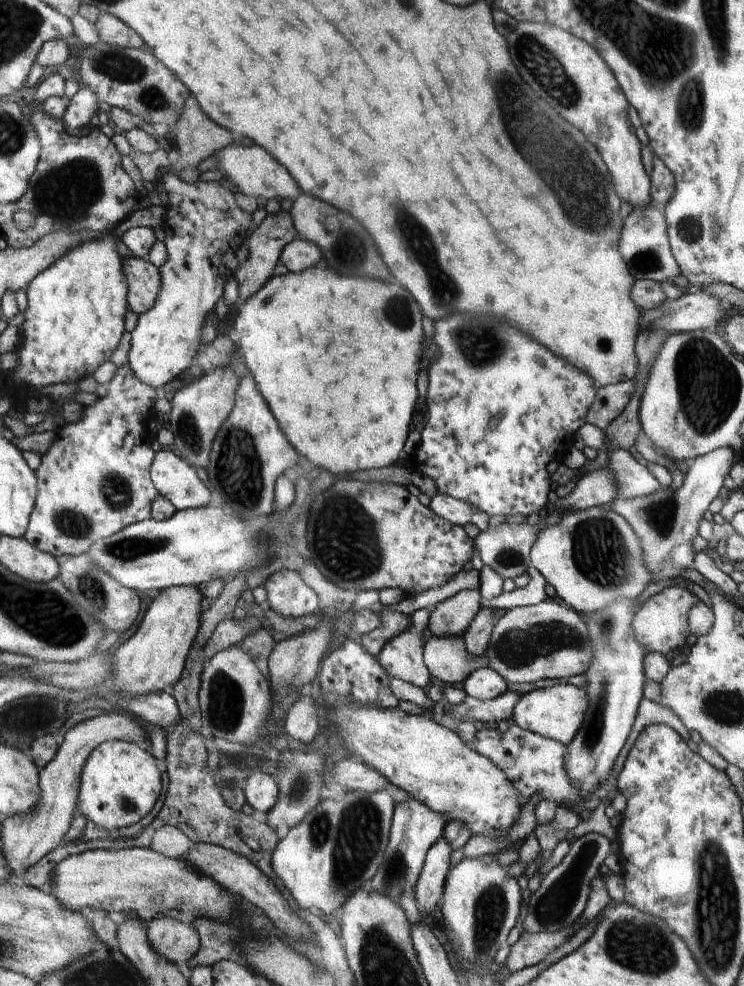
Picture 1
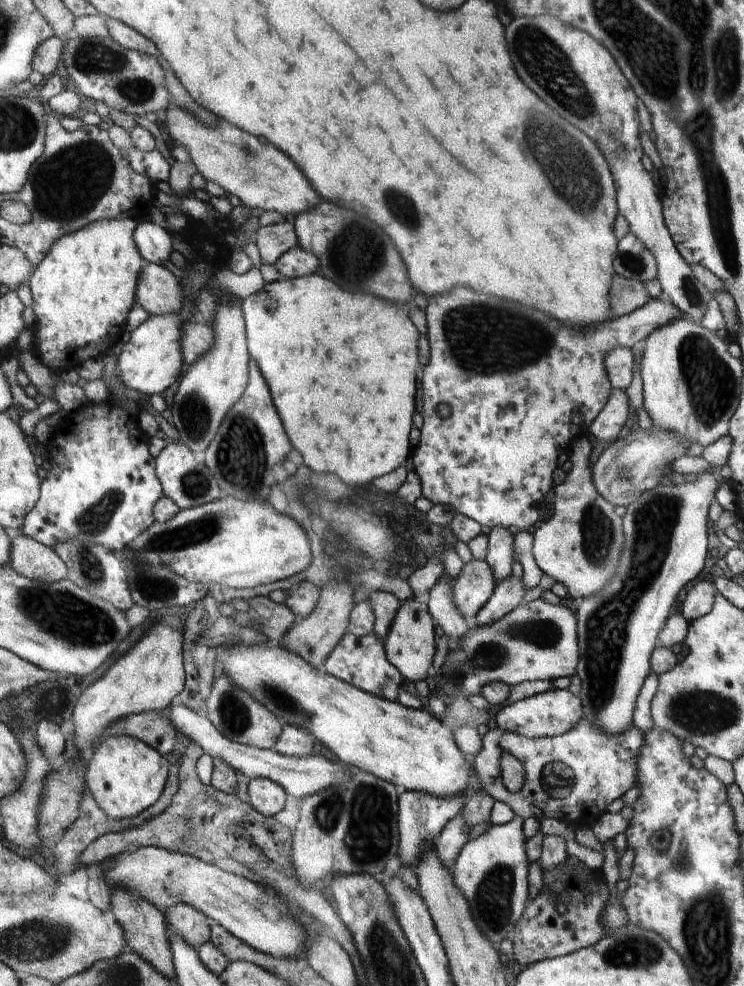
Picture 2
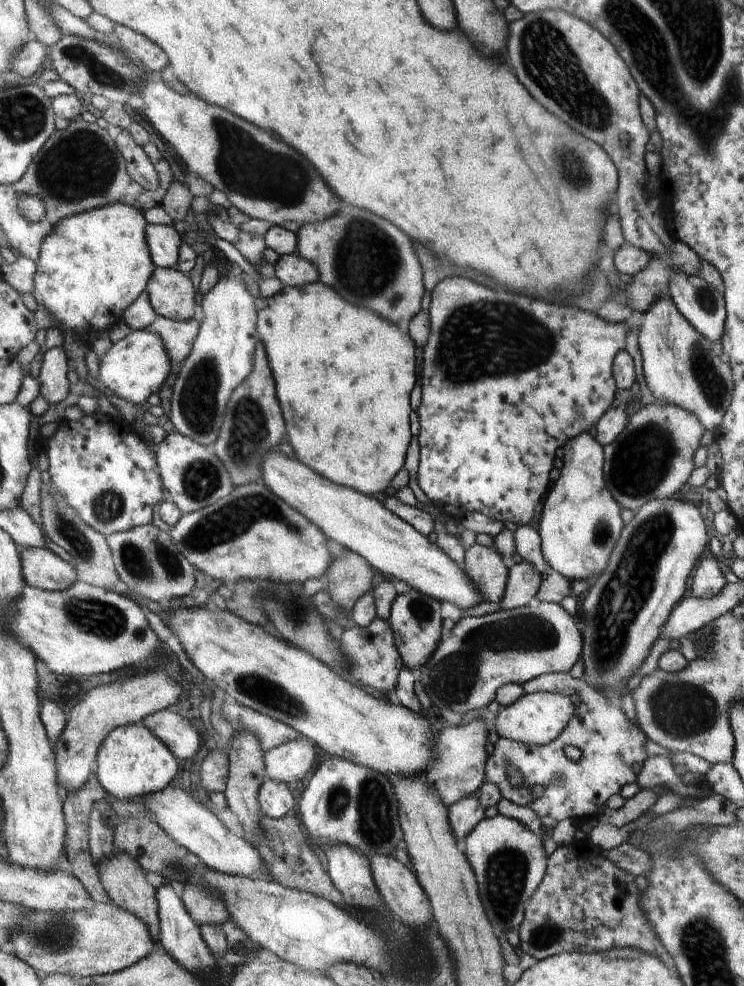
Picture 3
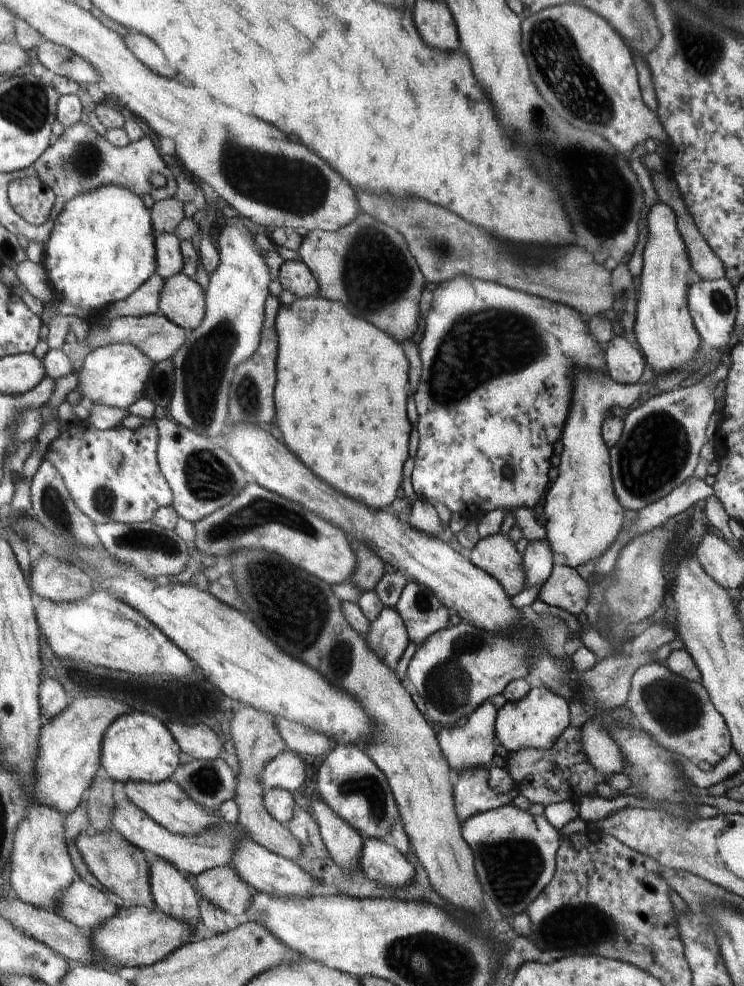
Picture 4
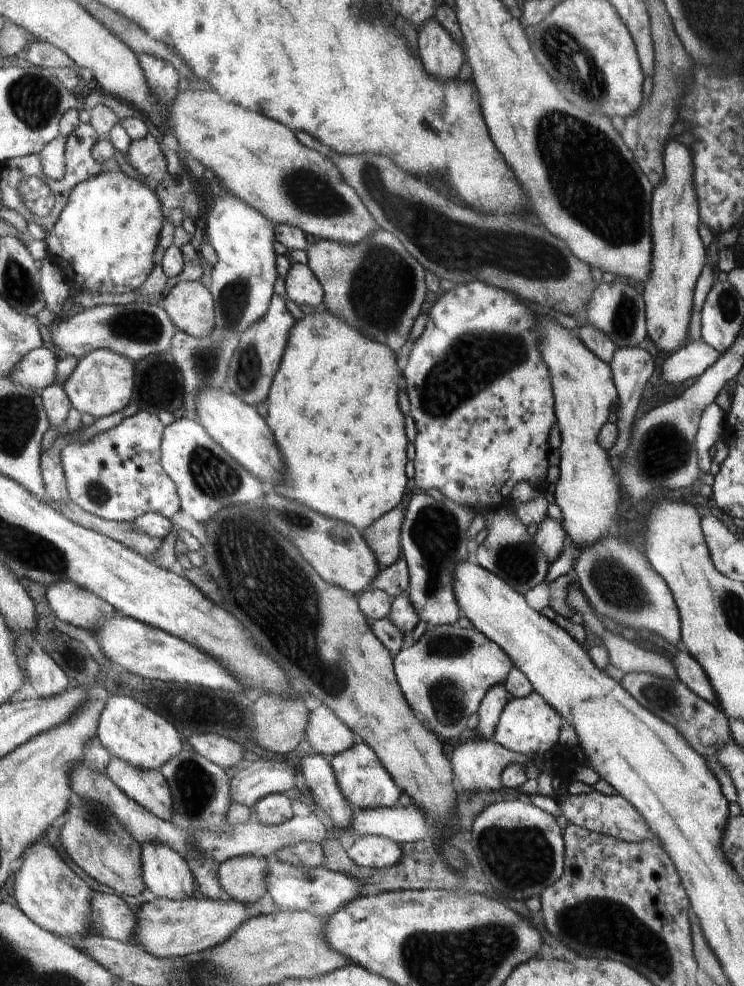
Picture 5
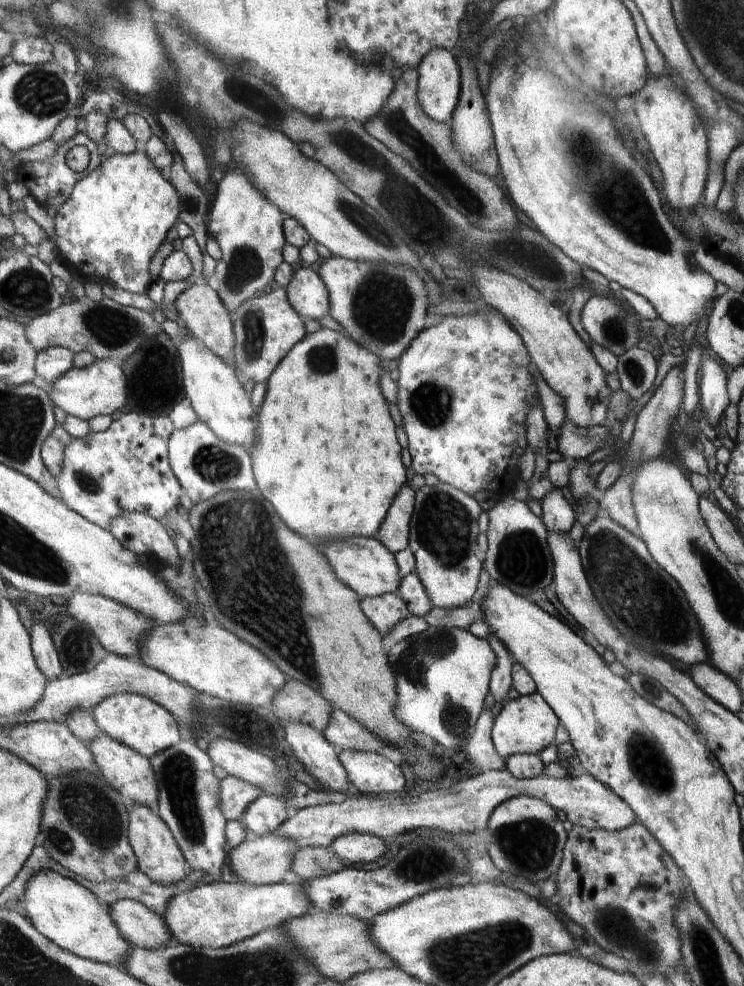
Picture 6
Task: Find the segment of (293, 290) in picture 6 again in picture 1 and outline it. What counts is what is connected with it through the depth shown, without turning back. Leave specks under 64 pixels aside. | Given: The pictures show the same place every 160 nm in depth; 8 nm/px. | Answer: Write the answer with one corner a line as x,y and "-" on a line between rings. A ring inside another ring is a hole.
297,236
282,252
284,266
297,273
321,265
323,253
316,243

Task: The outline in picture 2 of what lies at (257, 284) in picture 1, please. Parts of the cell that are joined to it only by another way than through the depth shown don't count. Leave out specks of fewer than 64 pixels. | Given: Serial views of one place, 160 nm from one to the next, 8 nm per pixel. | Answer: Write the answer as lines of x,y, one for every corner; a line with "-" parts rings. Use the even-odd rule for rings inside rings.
291,219
261,226
253,235
262,264
275,264
284,253
298,245
299,239

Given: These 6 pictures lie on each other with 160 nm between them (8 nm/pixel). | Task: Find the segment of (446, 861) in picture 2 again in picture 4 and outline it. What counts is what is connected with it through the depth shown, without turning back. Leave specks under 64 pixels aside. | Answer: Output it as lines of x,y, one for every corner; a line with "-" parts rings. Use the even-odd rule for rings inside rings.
456,770
451,783
454,784
456,811
466,823
474,814
512,805
514,793
501,794
488,784
489,770

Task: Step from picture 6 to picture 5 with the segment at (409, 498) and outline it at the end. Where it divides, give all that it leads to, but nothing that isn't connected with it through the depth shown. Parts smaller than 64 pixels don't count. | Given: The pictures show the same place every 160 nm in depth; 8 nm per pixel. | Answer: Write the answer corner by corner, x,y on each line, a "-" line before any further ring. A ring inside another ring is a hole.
397,506
362,530
363,537
378,559
380,570
394,565
400,558
400,533
405,516
403,507

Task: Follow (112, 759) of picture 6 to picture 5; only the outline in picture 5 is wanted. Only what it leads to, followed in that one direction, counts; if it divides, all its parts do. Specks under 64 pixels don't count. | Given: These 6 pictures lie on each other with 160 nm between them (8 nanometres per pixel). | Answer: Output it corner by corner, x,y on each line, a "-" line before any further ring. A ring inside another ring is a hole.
113,756
108,775
131,798
163,821
173,817
173,796
170,784
158,771
139,769

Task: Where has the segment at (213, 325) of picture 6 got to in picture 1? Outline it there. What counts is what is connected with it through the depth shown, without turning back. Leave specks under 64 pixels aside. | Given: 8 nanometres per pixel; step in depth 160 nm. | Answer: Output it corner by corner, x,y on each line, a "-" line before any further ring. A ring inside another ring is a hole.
124,254
123,263
128,277
128,306
136,314
146,313
162,289
162,275
156,265
134,254

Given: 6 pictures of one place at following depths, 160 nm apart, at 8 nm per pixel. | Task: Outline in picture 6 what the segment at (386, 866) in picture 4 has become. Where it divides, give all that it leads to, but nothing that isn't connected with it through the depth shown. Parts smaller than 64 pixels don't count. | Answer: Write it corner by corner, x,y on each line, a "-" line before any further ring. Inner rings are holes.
348,833
339,836
330,846
332,852
355,867
380,860
384,856
384,840
368,833

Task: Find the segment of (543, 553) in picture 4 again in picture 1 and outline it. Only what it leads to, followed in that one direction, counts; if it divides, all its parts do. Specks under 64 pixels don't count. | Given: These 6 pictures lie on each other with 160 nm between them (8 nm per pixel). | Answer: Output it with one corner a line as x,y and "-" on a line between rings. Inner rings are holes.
494,609
480,610
474,622
472,622
470,630
463,636
465,649
471,657
483,659
485,648
488,646
495,625
493,620
495,611

